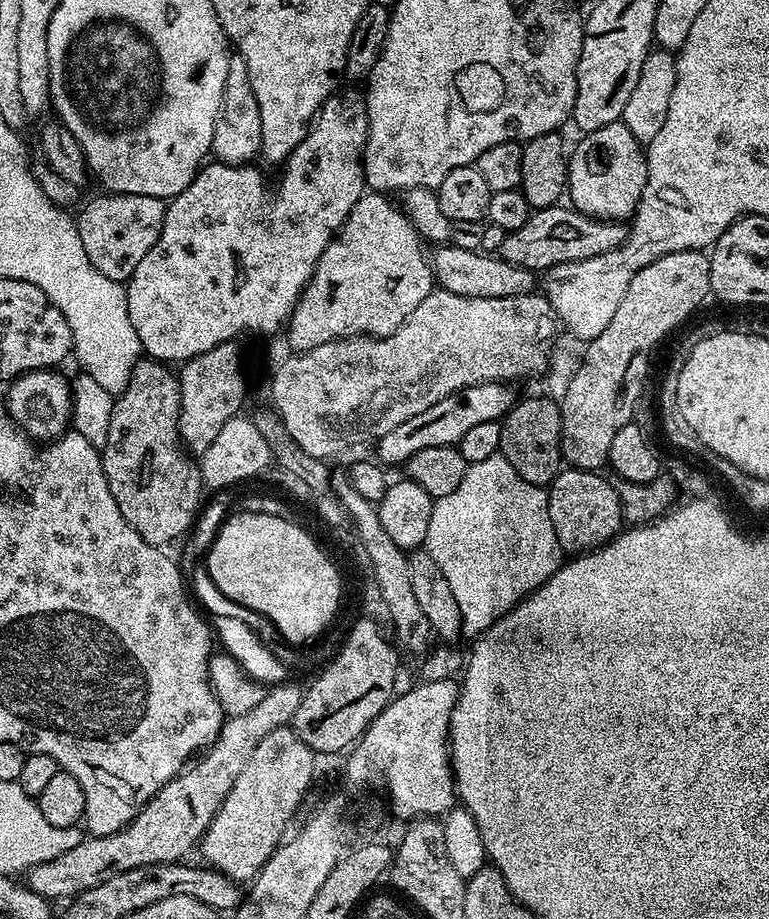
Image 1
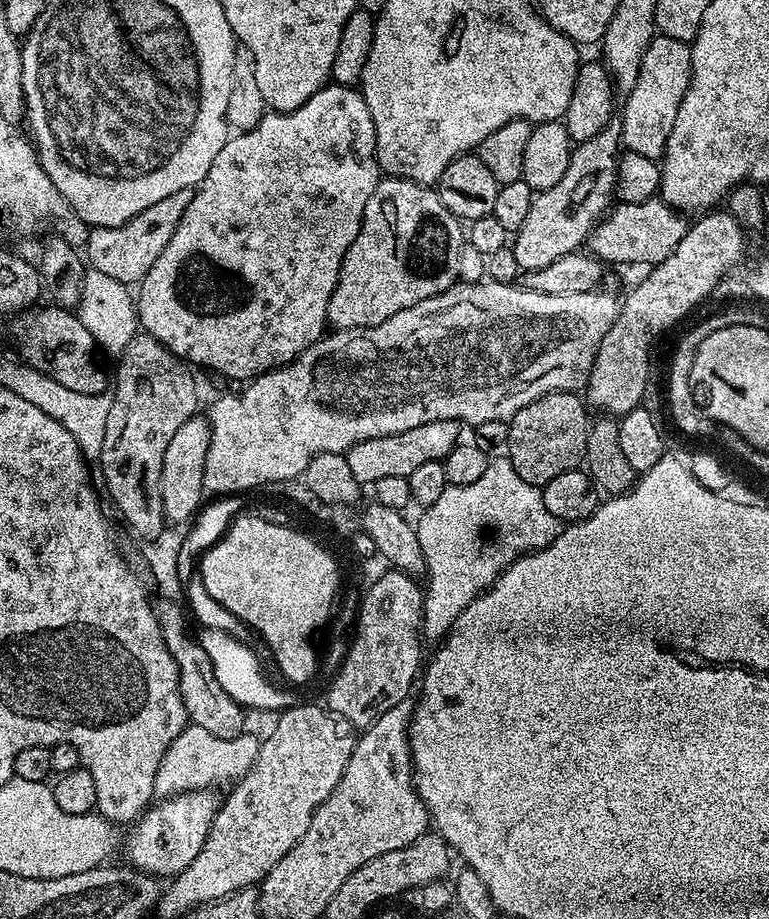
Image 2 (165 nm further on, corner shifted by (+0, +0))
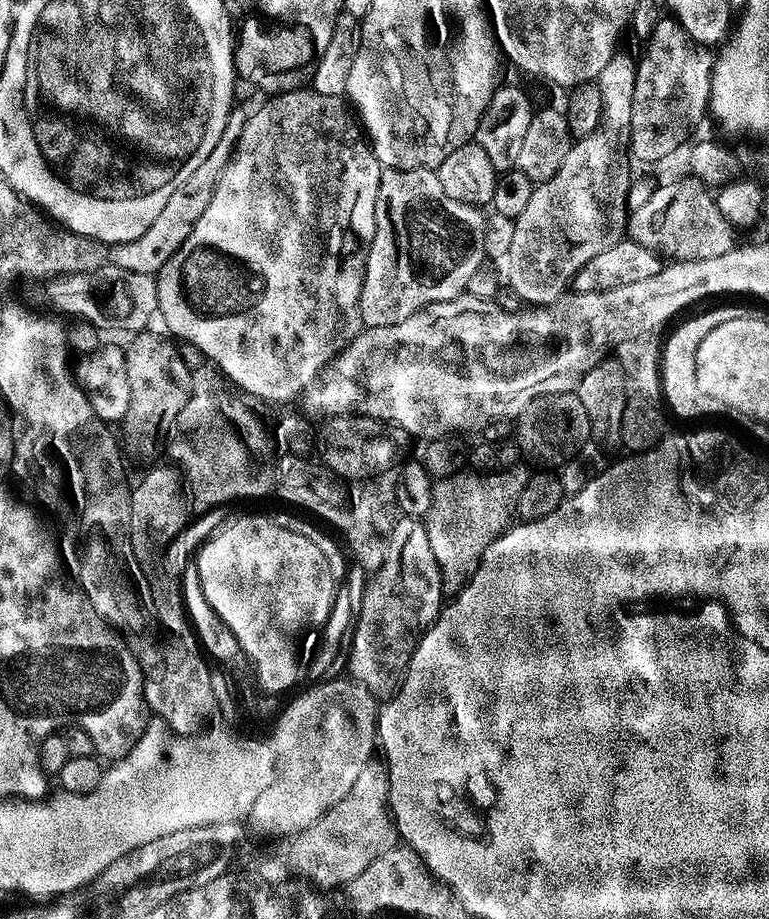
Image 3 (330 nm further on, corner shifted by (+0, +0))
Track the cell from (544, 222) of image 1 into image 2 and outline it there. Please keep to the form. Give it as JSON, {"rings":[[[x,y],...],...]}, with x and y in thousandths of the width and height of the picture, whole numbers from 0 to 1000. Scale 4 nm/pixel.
{"rings":[[[857,215],[828,222],[802,221],[775,243],[763,259],[762,270],[776,283],[791,289],[795,287],[852,289],[869,281],[876,268],[887,263],[887,259],[895,252],[895,245],[896,240],[886,232]]]}

